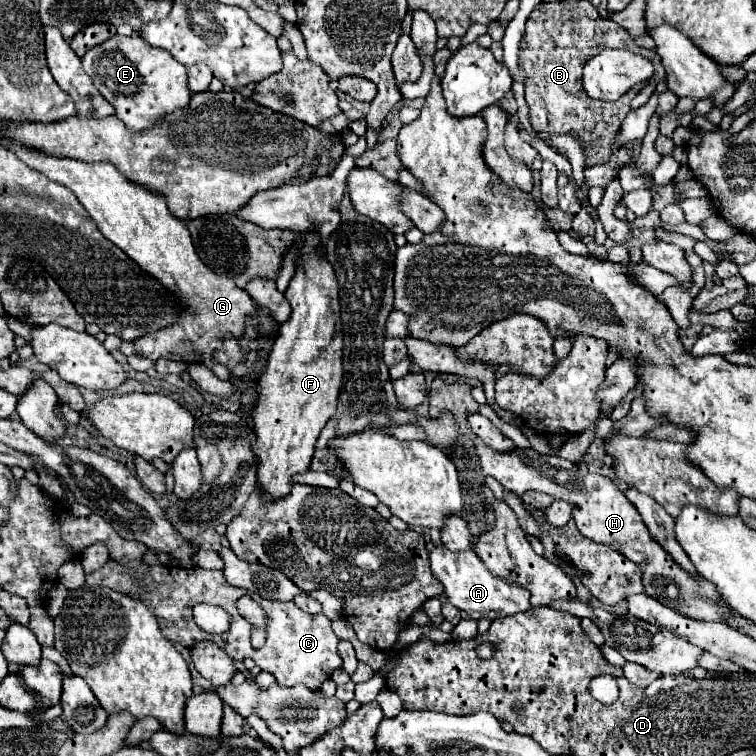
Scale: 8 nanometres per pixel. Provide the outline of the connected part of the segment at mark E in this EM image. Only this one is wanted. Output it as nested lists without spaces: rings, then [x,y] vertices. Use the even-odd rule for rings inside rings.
[[[138,34],[134,36],[112,36],[106,42],[90,48],[82,56],[84,72],[92,78],[100,94],[114,106],[116,116],[126,124],[128,130],[140,132],[156,124],[158,116],[186,108],[190,100],[186,68],[162,48],[150,46]]]

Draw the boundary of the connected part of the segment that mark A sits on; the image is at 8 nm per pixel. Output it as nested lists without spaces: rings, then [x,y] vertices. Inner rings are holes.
[[[436,546],[430,552],[430,562],[432,562],[432,574],[444,584],[444,594],[448,596],[448,602],[454,604],[458,610],[464,610],[474,620],[480,618],[496,620],[516,612],[528,612],[532,608],[530,592],[522,590],[516,584],[510,584],[508,580],[492,576],[474,550],[450,552],[446,546]]]

